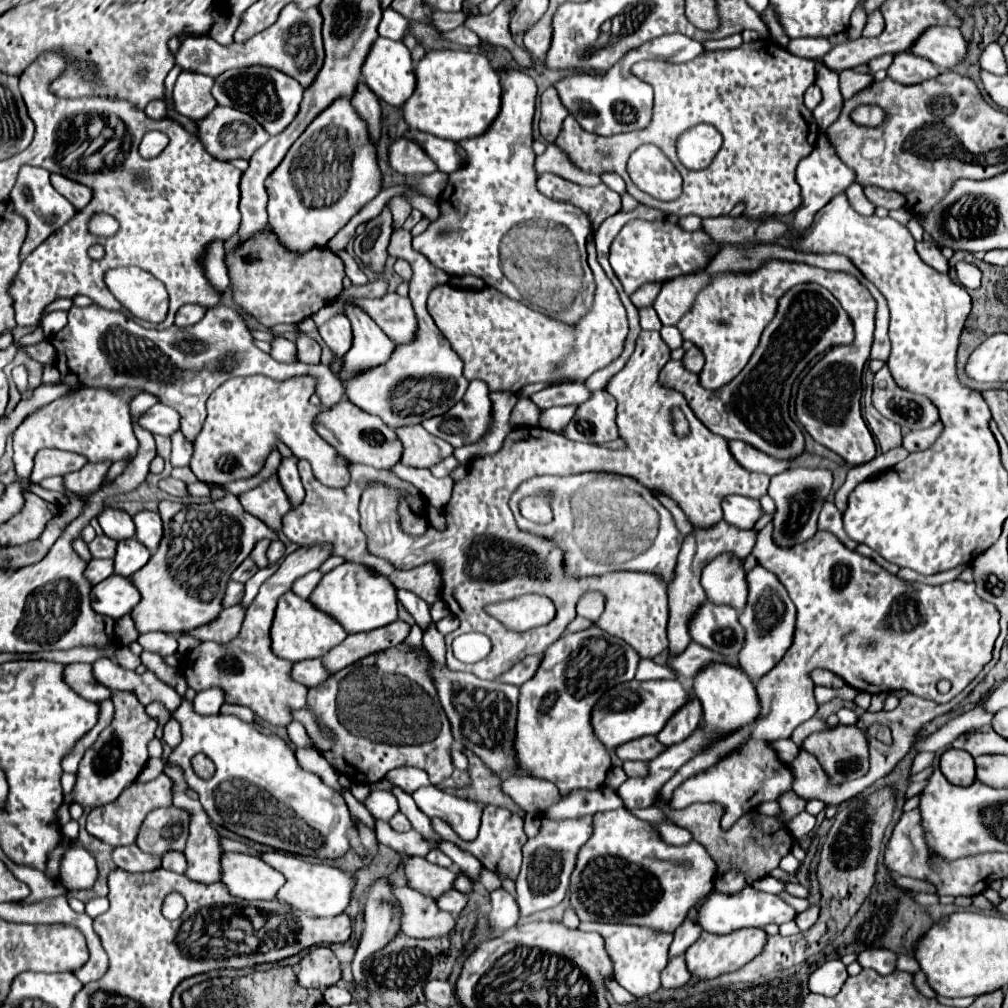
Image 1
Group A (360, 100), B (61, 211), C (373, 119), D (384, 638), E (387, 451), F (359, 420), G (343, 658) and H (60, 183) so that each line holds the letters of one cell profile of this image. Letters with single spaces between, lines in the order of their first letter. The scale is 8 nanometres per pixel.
A C
B
D G
E F
H

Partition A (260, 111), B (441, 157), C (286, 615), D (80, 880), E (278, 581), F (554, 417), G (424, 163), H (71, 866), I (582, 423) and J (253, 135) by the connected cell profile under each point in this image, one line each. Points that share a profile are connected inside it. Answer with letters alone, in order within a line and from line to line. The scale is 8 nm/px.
A
B
C
D H
E
F
G
I
J

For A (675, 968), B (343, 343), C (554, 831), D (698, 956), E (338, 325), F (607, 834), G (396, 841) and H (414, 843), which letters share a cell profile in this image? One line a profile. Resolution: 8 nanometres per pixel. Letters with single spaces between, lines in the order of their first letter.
A
B E
C
D
F
G H

